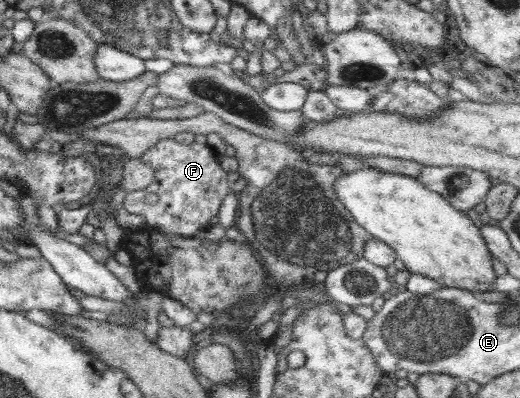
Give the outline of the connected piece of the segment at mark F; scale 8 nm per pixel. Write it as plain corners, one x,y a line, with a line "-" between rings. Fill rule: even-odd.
174,138
161,139
140,157
153,169
153,182
143,192
127,193
122,207
129,214
144,216
149,228
162,233
193,237
197,231
206,229
209,220
218,215
221,202
232,187
213,149
196,141
185,145
-
145,192
157,194
158,201
155,205
143,200

